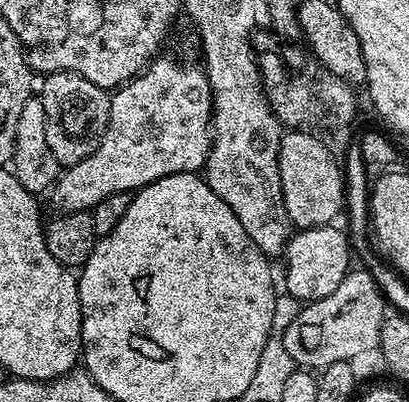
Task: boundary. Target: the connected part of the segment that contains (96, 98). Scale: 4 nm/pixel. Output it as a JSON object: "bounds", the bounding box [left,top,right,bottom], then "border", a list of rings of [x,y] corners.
{"bounds":[38,74,110,168],"border":[[[50,74],[43,79],[44,87],[39,87],[38,97],[46,108],[46,144],[50,144],[50,152],[60,161],[61,167],[67,168],[86,160],[102,144],[102,136],[108,127],[110,104],[109,91],[96,87],[89,80],[77,74]]]}

